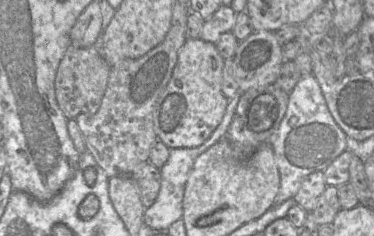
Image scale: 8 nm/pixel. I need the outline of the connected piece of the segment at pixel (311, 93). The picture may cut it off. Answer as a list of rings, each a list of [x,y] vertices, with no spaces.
[[[313,75],[302,76],[289,93],[285,115],[279,128],[269,139],[280,173],[280,189],[274,206],[292,199],[303,179],[316,171],[324,171],[347,150],[347,136],[337,125],[327,107],[322,90]]]

